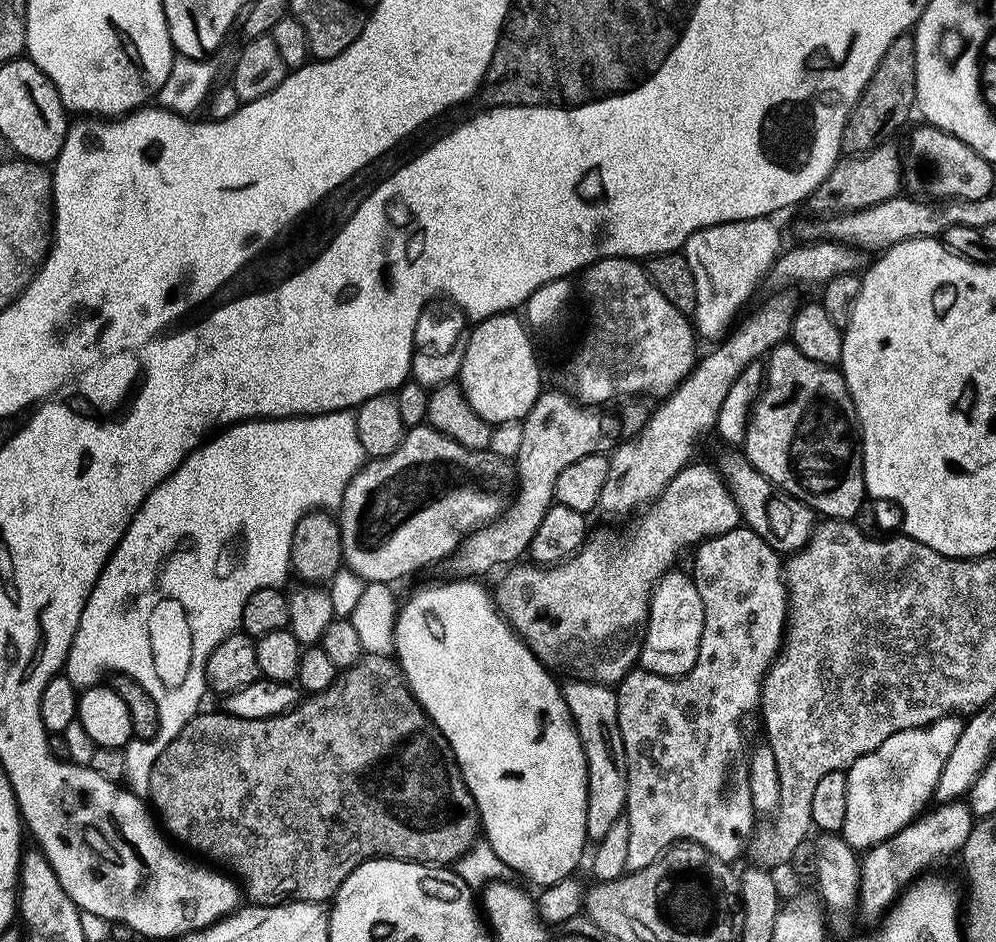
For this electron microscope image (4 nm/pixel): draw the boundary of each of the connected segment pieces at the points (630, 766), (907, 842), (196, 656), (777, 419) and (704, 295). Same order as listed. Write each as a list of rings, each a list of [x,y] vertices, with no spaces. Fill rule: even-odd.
[[[738,526],[726,534],[711,536],[710,539],[695,545],[696,557],[692,560],[690,577],[696,584],[698,594],[701,595],[703,609],[705,610],[705,624],[701,634],[701,642],[698,646],[697,660],[693,668],[684,676],[676,679],[659,676],[648,672],[647,669],[637,666],[631,672],[627,672],[620,683],[615,685],[616,701],[618,702],[618,730],[622,734],[622,746],[626,754],[626,782],[628,793],[626,794],[626,819],[630,826],[630,843],[626,854],[626,866],[628,872],[642,870],[642,866],[650,866],[667,848],[677,842],[691,842],[701,844],[710,854],[714,854],[719,860],[733,862],[740,855],[745,855],[750,841],[754,835],[752,823],[758,820],[758,813],[752,805],[750,792],[750,778],[746,763],[746,746],[740,737],[740,723],[747,712],[755,713],[760,707],[760,687],[764,684],[764,676],[772,661],[780,655],[784,630],[788,623],[788,587],[784,584],[784,566],[781,553],[775,552],[761,536],[751,532],[746,526]]]
[[[967,803],[940,804],[921,820],[913,819],[898,832],[875,844],[863,853],[860,861],[860,892],[858,904],[870,919],[879,921],[884,913],[896,903],[901,892],[921,874],[927,873],[935,860],[952,856],[963,849],[966,838],[974,826],[972,809]]]
[[[351,411],[327,412],[324,416],[287,416],[285,420],[245,420],[225,427],[219,434],[205,439],[204,443],[184,459],[180,467],[165,478],[158,487],[142,502],[139,512],[130,522],[120,545],[112,551],[112,556],[105,564],[94,590],[88,595],[74,642],[68,651],[68,661],[62,672],[77,690],[91,688],[101,683],[107,672],[121,672],[132,680],[137,680],[148,691],[154,703],[160,704],[168,696],[168,688],[204,688],[204,667],[208,655],[215,650],[226,637],[233,635],[240,628],[242,610],[259,588],[275,588],[283,585],[283,580],[290,576],[292,563],[292,535],[294,526],[307,512],[313,510],[339,509],[346,486],[354,474],[366,463],[362,442],[358,442],[358,426]]]
[[[791,342],[778,345],[766,357],[764,386],[752,405],[742,451],[754,470],[761,472],[771,484],[777,484],[787,496],[801,500],[821,517],[852,520],[866,501],[862,433],[844,374],[831,364],[806,358],[806,354],[802,354],[802,350],[795,348]]]
[[[759,216],[753,220],[715,224],[690,234],[690,238],[684,243],[682,251],[690,262],[690,270],[694,270],[694,286],[698,290],[694,328],[701,337],[704,335],[706,339],[713,340],[712,342],[719,341],[733,327],[732,319],[739,314],[740,307],[755,294],[760,283],[765,283],[768,273],[772,270],[772,263],[782,251],[780,232],[774,221],[775,219]]]

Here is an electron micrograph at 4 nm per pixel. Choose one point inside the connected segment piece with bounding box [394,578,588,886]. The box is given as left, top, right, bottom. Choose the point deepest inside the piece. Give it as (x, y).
(506, 721)

